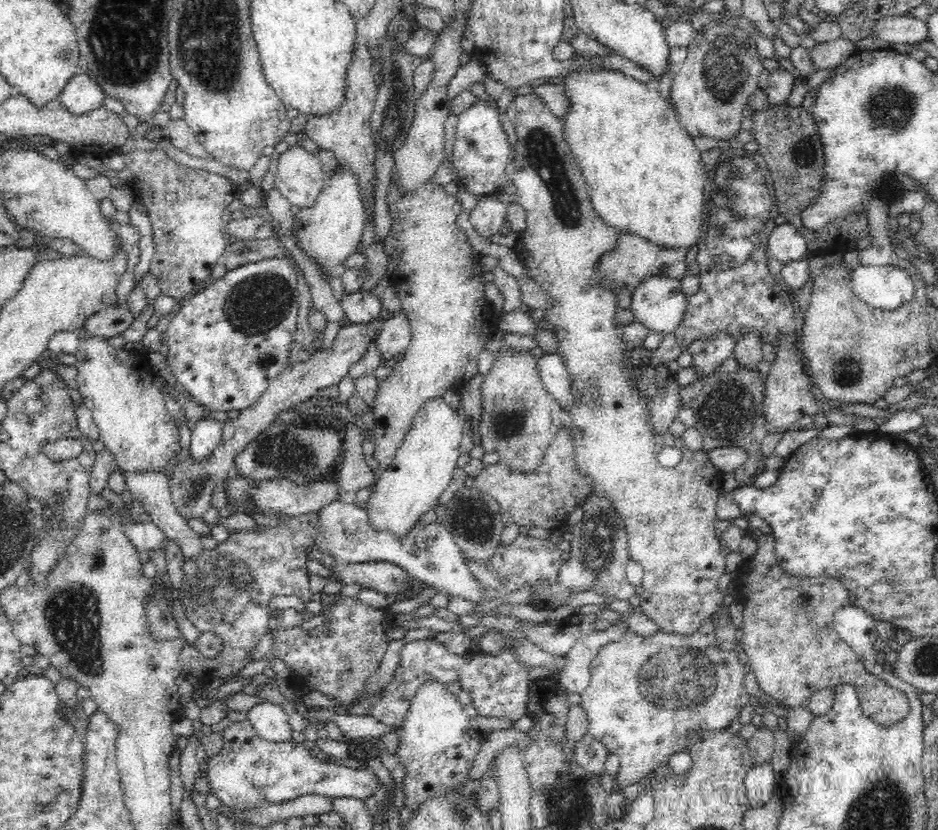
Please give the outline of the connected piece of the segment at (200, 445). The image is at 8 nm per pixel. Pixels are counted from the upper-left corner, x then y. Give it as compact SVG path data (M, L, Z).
M206 417L196 422L194 430L191 431L191 442L189 451L192 460L200 462L210 456L210 452L218 446L223 433L222 422Z

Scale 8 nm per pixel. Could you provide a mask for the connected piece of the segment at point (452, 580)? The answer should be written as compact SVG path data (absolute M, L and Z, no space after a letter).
M336 501L324 508L320 508L321 525L324 534L320 536L320 545L324 550L324 558L336 558L343 564L389 562L406 569L412 578L432 585L444 593L460 596L464 600L477 604L488 604L492 597L486 593L486 587L470 575L460 547L452 538L446 526L438 521L427 524L420 522L406 536L405 539L396 539L387 530L374 530L368 521L368 513L355 503Z

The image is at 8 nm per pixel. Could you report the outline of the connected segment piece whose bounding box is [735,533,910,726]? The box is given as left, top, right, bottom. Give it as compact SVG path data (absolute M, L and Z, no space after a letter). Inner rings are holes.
M764 533L756 538L757 552L747 559L735 576L740 576L740 592L744 596L743 626L740 629L740 644L748 655L747 670L751 670L760 690L770 698L778 700L785 707L802 706L809 702L815 689L836 688L849 685L859 697L865 716L882 726L892 726L902 721L910 713L910 703L904 692L886 681L872 675L855 652L842 640L834 628L835 612L848 604L849 589L837 577L818 576L797 577L781 567L776 553L776 539L772 533Z

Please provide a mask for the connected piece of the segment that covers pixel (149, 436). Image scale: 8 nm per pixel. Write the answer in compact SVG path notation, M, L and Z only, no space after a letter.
M82 326L78 331L77 335L79 338L78 350L76 350L75 355L76 361L75 365L76 369L78 369L78 376L76 376L76 388L78 392L81 394L83 398L83 404L90 409L92 413L94 422L98 425L99 428L99 440L101 440L105 444L105 448L108 449L111 453L113 453L114 462L122 469L122 471L126 472L134 472L134 471L162 471L164 467L168 464L168 461L173 458L178 452L181 451L180 447L180 439L178 437L178 427L175 426L175 423L171 421L171 416L166 409L166 403L162 396L162 393L158 389L158 386L154 384L154 379L157 376L153 370L153 366L151 362L148 360L149 351L147 348L139 342L142 346L142 350L139 351L139 348L136 351L128 351L124 348L121 350L117 350L114 347L111 347L108 343L107 338L102 338L99 336L94 336L93 334L86 331L86 327Z

